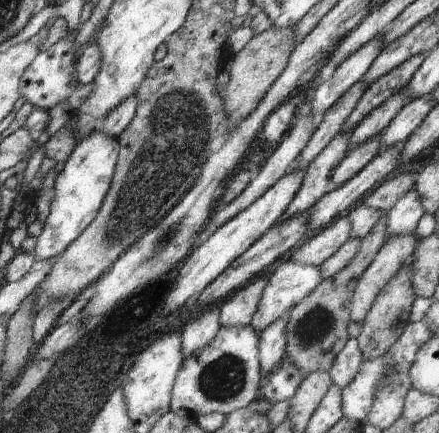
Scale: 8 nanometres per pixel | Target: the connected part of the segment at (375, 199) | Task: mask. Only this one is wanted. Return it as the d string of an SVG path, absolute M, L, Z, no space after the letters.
M411 172L402 173L393 179L384 181L375 191L372 191L372 193L366 193L362 199L358 199L358 201L352 205L351 209L357 206L366 206L386 213L394 207L400 197L404 197L410 189L414 188L415 183L415 174Z

